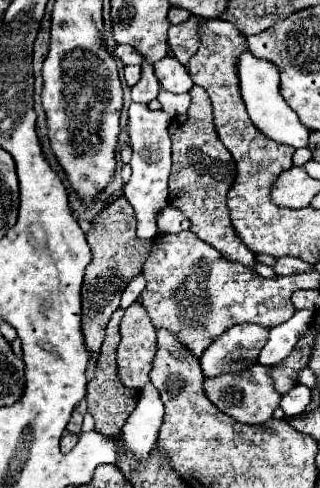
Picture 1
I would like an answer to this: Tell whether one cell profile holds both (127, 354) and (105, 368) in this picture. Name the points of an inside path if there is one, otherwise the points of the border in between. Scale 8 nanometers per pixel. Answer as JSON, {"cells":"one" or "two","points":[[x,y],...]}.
{"cells":"two","points":[[124,310],[124,316],[119,324],[121,341],[116,351],[118,377],[128,389],[141,392]]}

